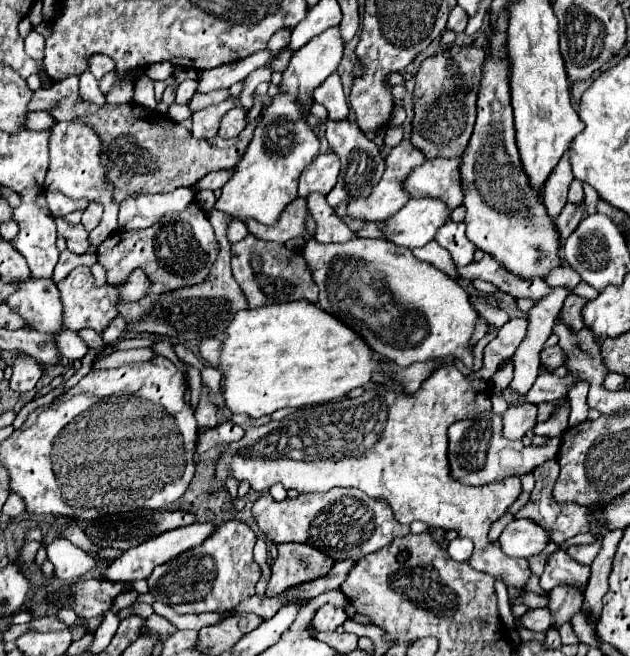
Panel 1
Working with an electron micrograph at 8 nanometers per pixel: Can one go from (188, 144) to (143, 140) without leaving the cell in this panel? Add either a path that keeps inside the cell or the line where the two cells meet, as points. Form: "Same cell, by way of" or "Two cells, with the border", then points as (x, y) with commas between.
Same cell, by way of (162, 153)

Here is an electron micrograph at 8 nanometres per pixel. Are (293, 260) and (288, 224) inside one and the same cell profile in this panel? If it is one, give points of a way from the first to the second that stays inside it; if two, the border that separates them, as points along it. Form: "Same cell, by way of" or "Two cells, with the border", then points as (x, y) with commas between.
Two cells, with the border (248, 233), (255, 235), (255, 238), (258, 238), (259, 240), (278, 242), (279, 244), (285, 243)

